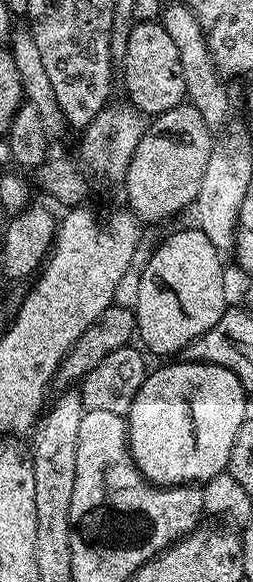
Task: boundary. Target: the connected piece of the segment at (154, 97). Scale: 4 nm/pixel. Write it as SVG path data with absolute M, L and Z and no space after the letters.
M138 21L134 24L133 29L129 32L127 39L127 51L123 58L123 64L120 66L119 77L125 80L125 93L128 104L134 109L138 109L142 115L156 115L166 113L182 104L186 100L186 91L183 81L183 68L179 63L179 50L175 47L175 42L168 35L161 23L154 21Z

